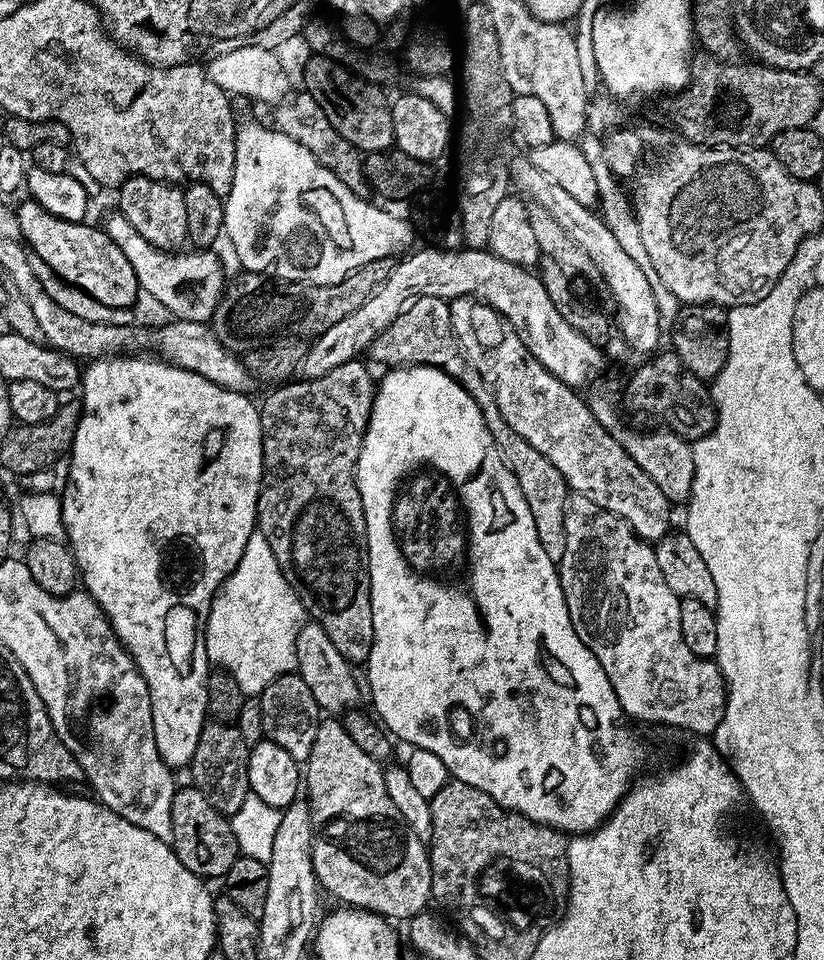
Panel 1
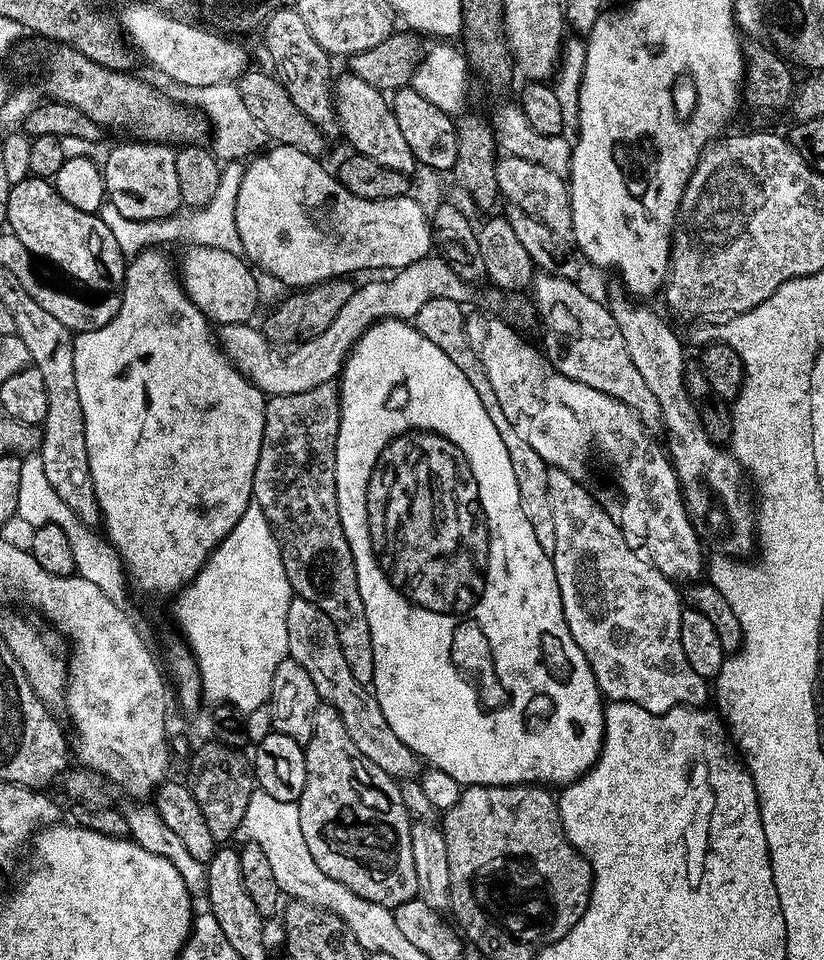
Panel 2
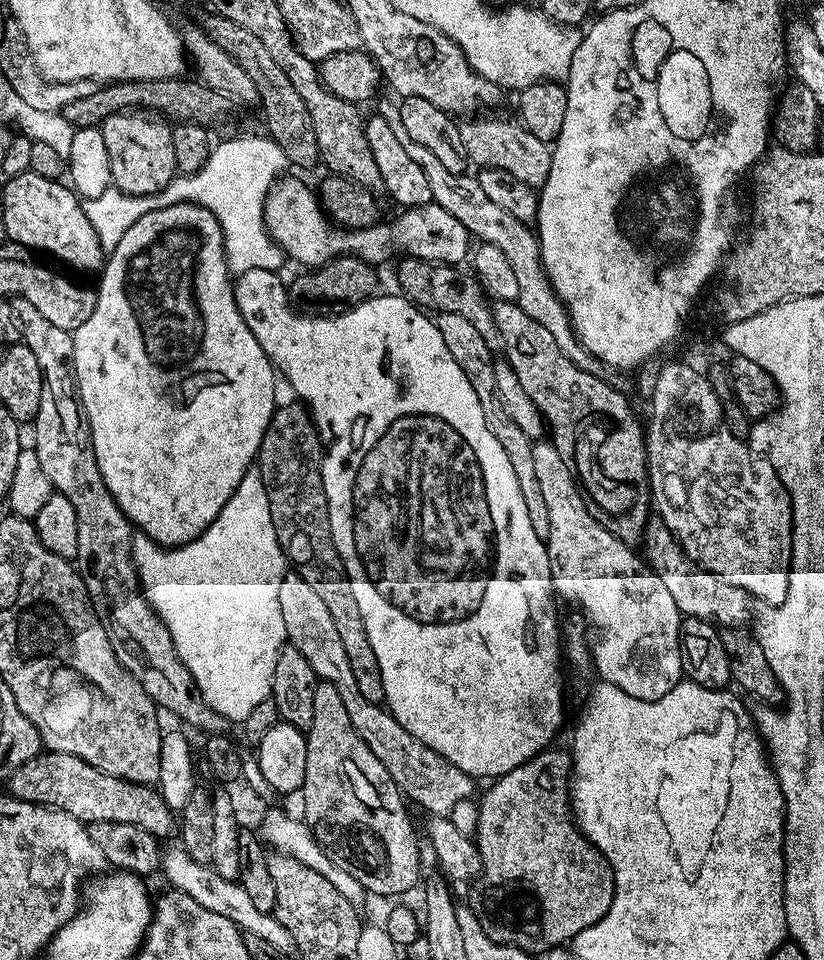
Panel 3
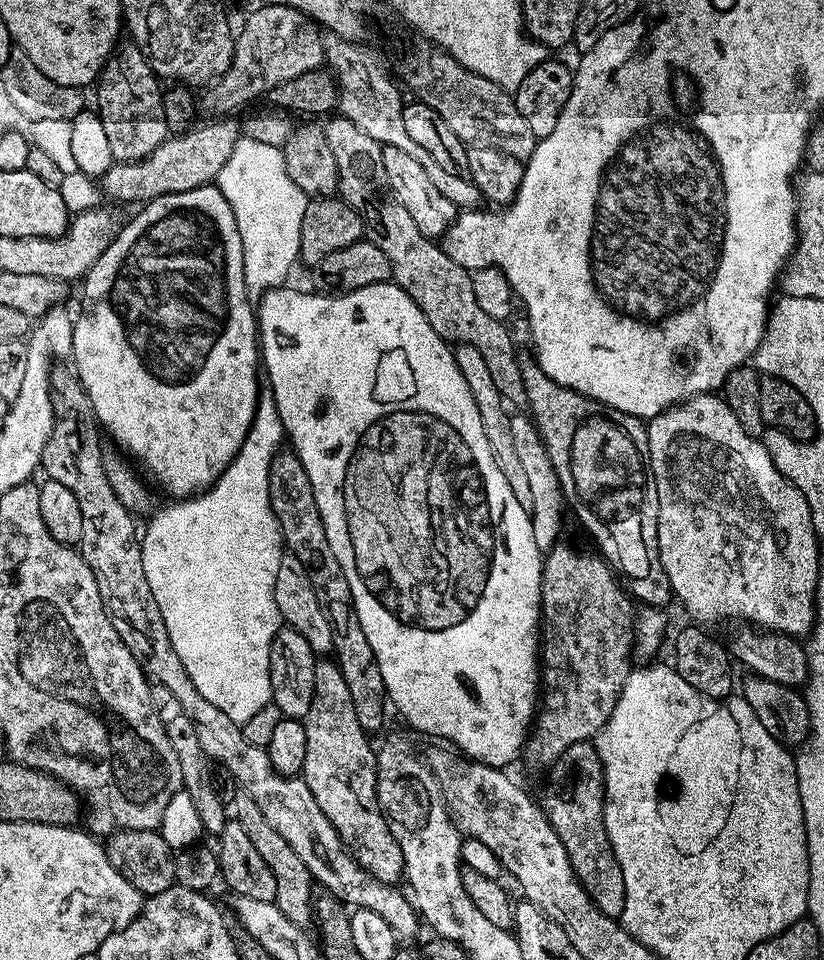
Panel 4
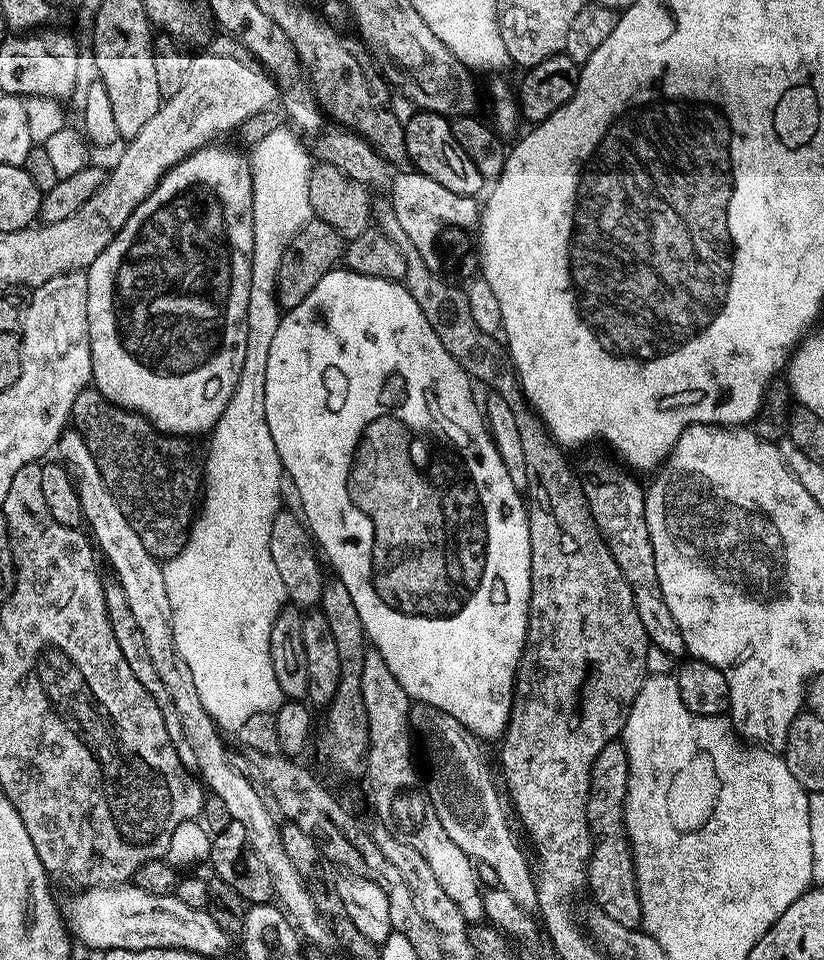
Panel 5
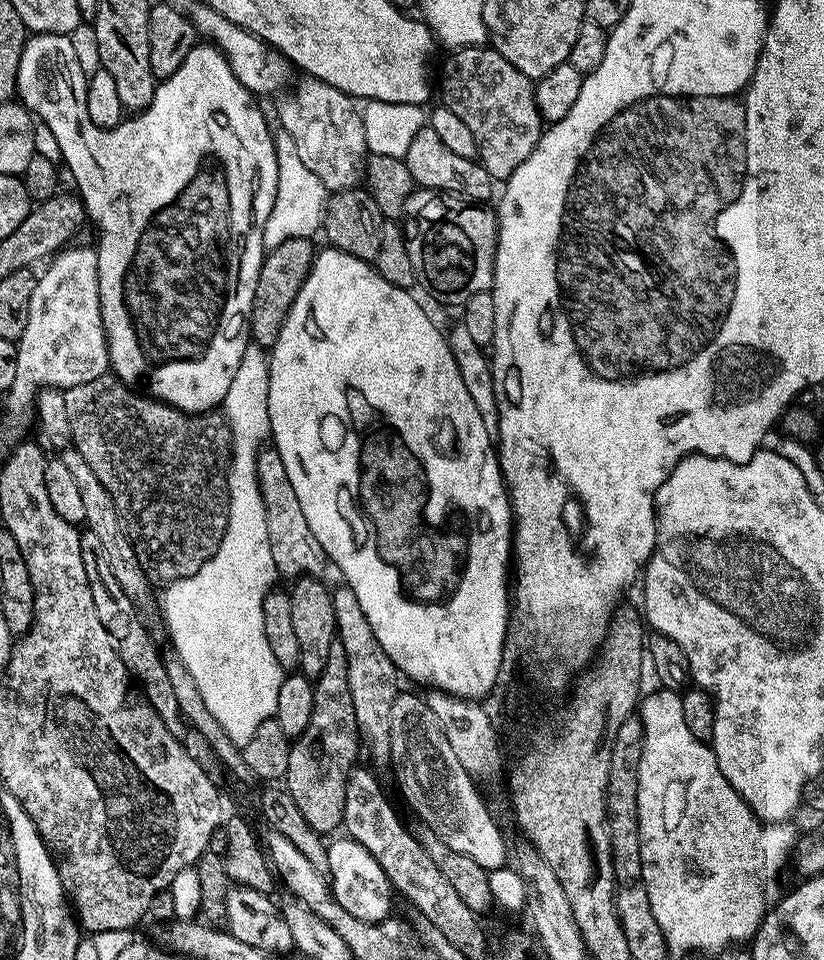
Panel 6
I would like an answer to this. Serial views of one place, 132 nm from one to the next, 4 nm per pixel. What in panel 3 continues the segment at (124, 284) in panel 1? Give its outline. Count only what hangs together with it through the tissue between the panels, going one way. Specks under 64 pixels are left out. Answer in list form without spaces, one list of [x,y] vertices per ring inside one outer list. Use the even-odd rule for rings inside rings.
[[[30,170],[11,177],[4,188],[4,212],[2,218],[6,222],[6,234],[13,244],[22,244],[29,250],[37,248],[40,252],[49,252],[57,256],[64,264],[72,268],[81,268],[84,272],[99,273],[103,269],[106,254],[94,234],[94,228],[84,214],[84,205],[81,197],[72,191],[67,183],[60,180],[42,178]]]

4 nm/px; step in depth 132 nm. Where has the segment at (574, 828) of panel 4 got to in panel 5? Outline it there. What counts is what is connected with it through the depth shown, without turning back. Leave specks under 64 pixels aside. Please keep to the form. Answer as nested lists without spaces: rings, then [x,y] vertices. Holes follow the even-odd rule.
[[[619,739],[611,740],[594,762],[588,787],[588,828],[592,832],[594,847],[586,869],[586,884],[596,891],[599,911],[614,918],[614,922],[622,922],[622,926],[635,928],[642,920],[642,905],[638,898],[632,848],[628,845],[628,832],[624,828],[627,789],[628,749]]]

